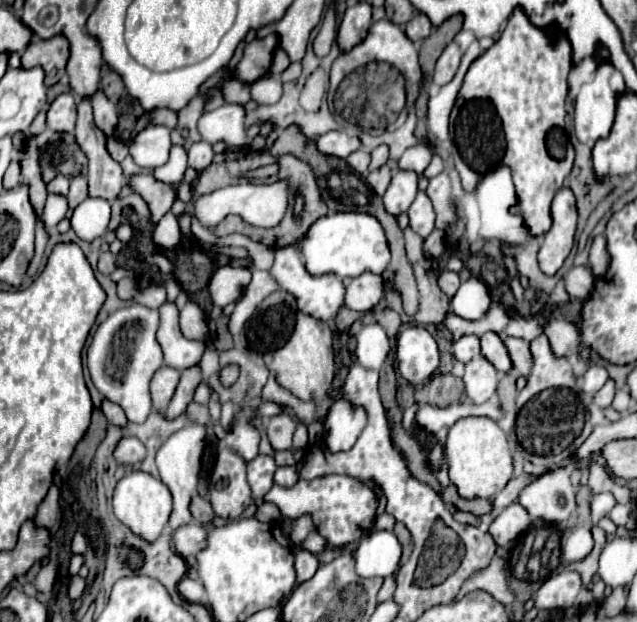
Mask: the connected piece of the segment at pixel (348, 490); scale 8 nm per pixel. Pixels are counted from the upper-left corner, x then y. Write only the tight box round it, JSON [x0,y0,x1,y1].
[263,475,377,547]

